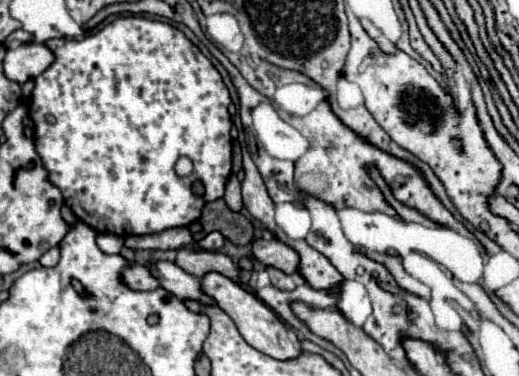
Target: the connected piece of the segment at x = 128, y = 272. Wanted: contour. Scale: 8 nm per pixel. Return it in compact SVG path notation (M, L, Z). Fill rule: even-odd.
M131 263L123 269L121 273L121 281L129 287L129 289L139 289L139 291L147 291L147 289L157 289L159 281L149 273L147 267L139 265L139 263Z

